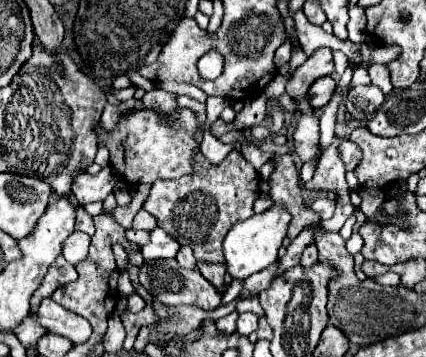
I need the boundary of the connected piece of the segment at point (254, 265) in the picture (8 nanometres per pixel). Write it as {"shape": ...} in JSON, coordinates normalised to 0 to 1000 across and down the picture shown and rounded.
{"shape":[[[638,577],[634,588],[615,599],[596,599],[582,616],[554,622],[545,644],[526,667],[526,723],[531,723],[531,756],[549,784],[577,784],[587,768],[601,768],[634,739],[653,734],[653,695],[662,689],[662,672],[671,667],[671,644],[685,605],[671,594],[667,577]]]}

